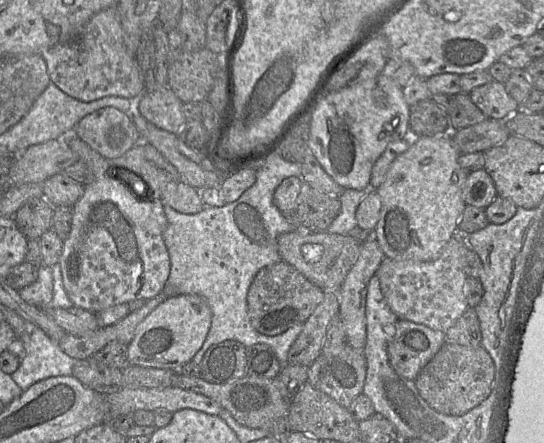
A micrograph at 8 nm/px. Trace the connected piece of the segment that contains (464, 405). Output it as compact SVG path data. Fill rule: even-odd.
M446 341L414 381L418 393L432 409L445 415L461 416L489 396L494 363L481 345L466 347Z

